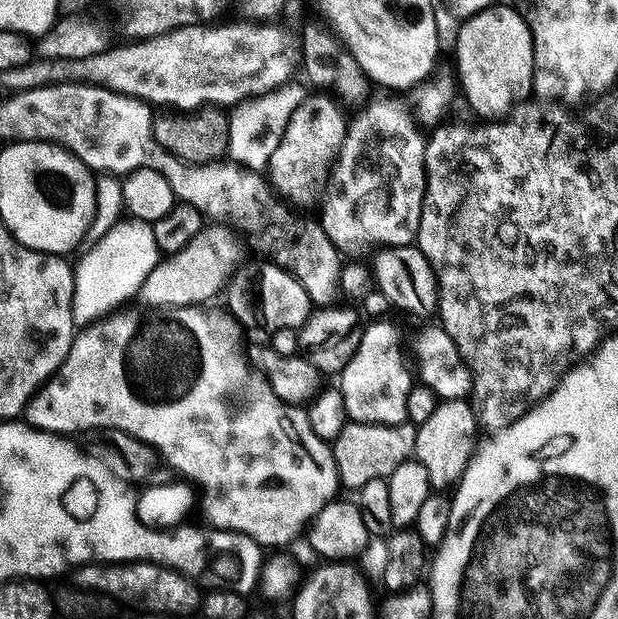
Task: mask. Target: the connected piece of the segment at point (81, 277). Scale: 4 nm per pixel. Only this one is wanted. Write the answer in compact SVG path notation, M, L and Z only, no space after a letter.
M127 217L116 223L80 260L73 276L72 318L75 327L83 328L115 311L141 291L144 278L158 264L153 225L146 220Z

